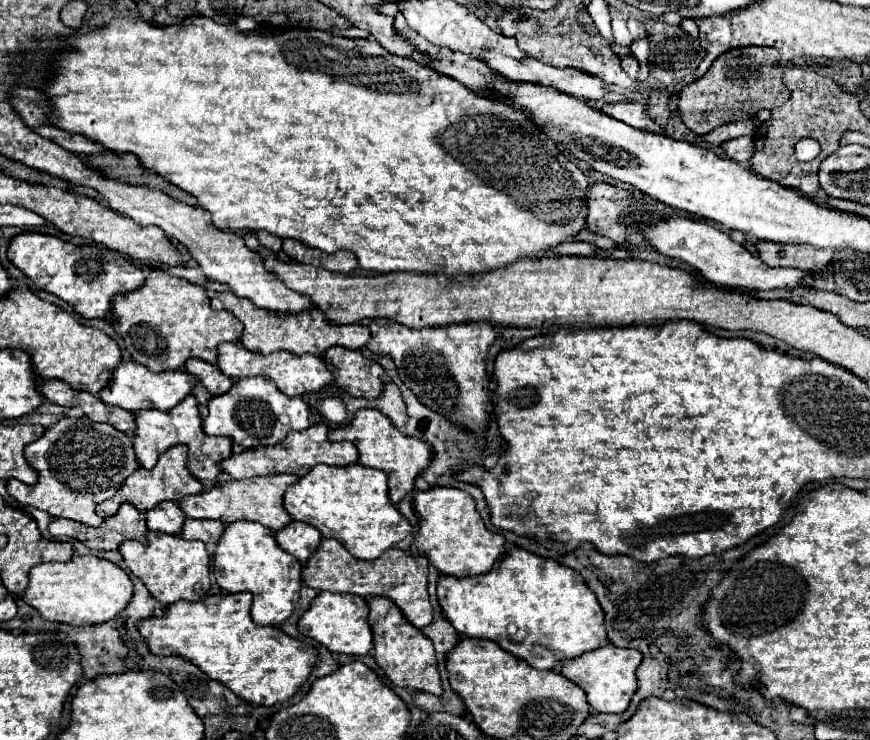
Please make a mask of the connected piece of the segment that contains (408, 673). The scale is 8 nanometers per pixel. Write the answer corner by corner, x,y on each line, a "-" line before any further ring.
371,598
369,600
369,624
373,630
373,656
377,664
383,668
387,678
401,688
411,688
411,690
421,690
429,692
435,696
441,696
443,686
437,670
437,658
435,658
435,648
433,642
409,620
405,620
403,612
393,604
389,598

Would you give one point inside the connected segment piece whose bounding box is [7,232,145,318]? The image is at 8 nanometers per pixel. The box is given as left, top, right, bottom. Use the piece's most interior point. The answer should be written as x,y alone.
87,277

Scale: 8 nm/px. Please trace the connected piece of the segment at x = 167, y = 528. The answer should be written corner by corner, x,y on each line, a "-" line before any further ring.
161,502
147,512
147,528
165,534
179,534
185,518
187,516
181,512
177,502

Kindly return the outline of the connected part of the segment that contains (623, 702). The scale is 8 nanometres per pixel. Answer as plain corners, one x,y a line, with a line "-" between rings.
607,644
603,648
585,652
575,660
567,660
559,672
585,690
587,702
591,704
593,710
605,712
605,714
621,714
629,708
629,702
637,692
635,670
641,664
641,660
643,660
643,654
639,650
625,650
613,644

